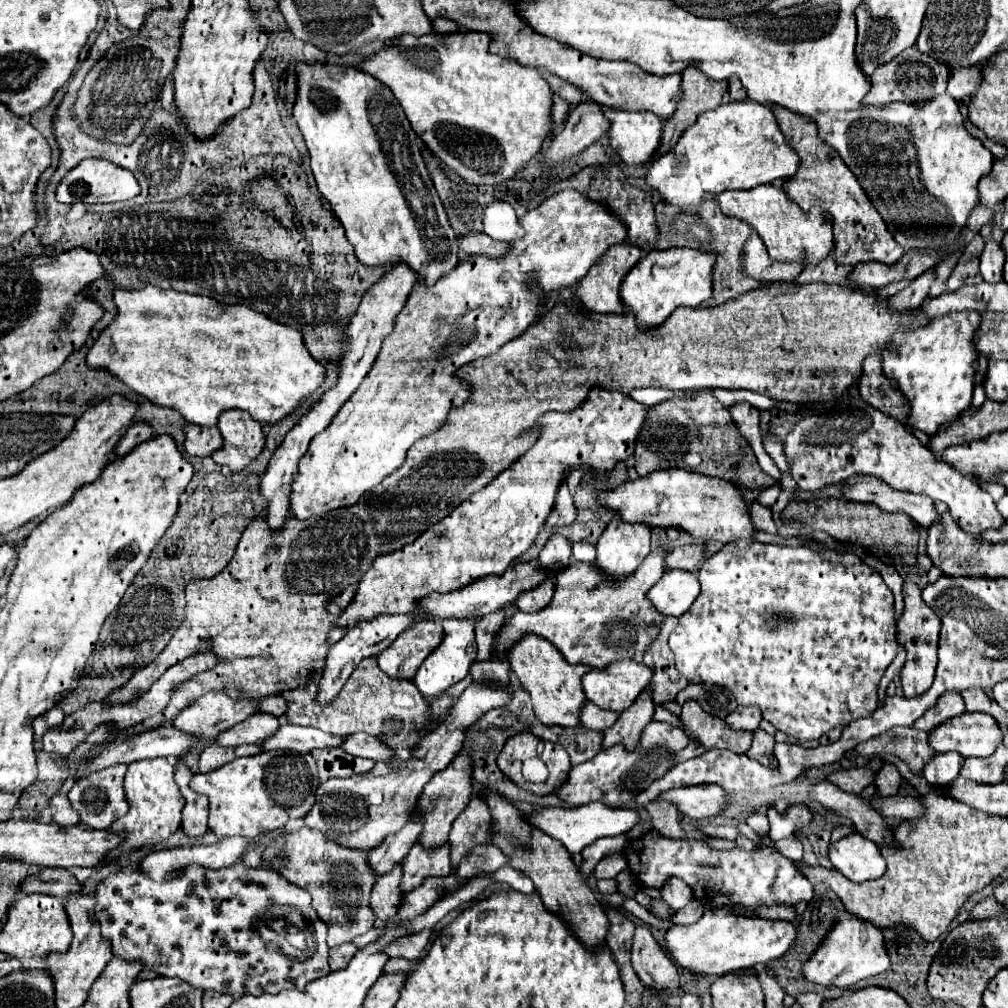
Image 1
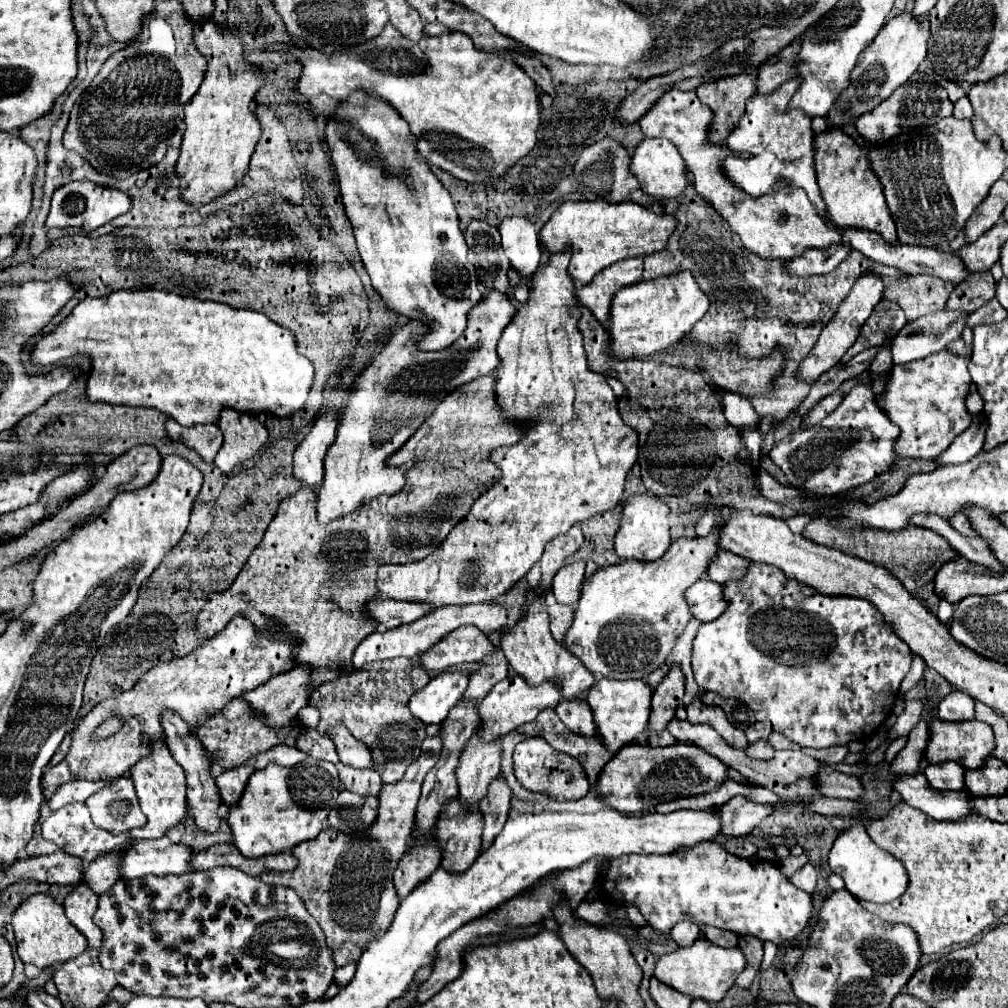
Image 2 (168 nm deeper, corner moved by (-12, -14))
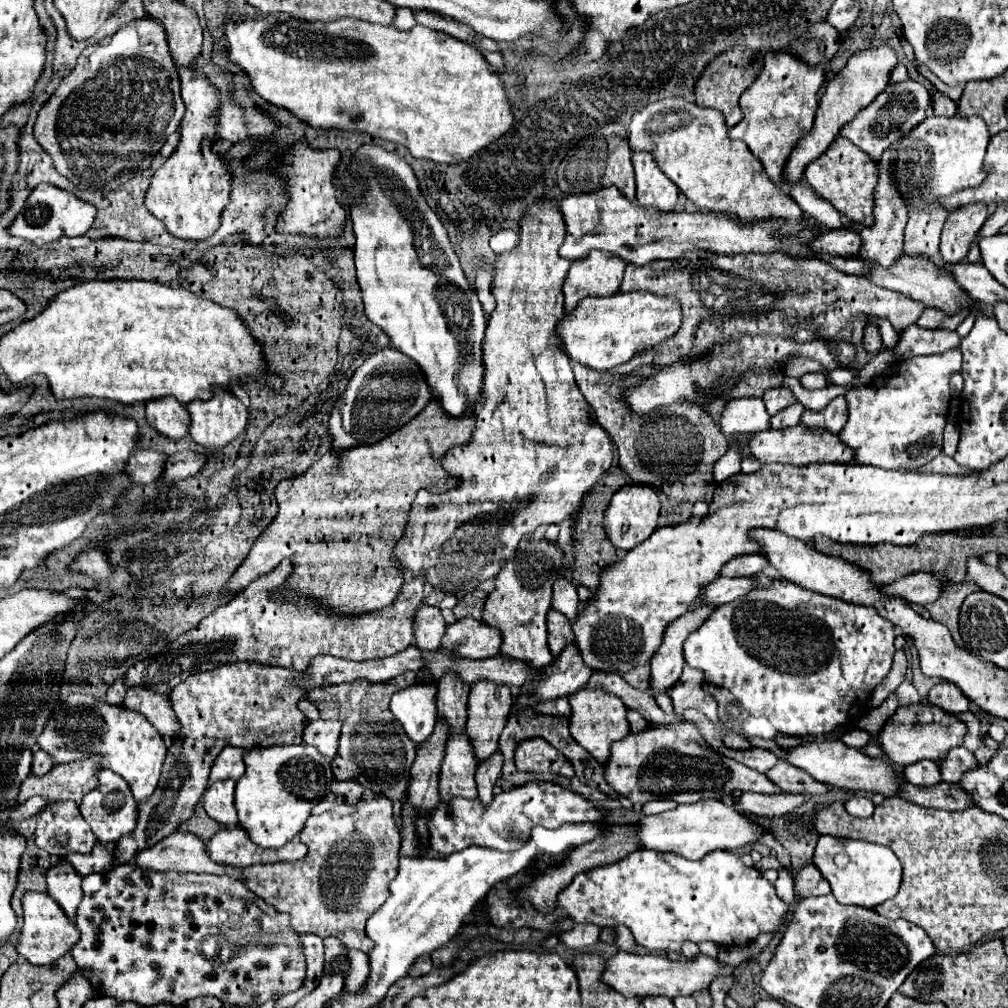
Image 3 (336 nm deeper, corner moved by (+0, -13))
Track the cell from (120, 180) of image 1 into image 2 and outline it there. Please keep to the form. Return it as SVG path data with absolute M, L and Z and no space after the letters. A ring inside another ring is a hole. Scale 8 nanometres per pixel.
M88 180L68 182L62 188L58 188L52 196L50 214L46 218L46 228L80 228L80 230L92 232L92 230L104 226L106 222L110 222L112 218L126 214L130 210L130 204L132 204L130 196L120 190L96 186Z

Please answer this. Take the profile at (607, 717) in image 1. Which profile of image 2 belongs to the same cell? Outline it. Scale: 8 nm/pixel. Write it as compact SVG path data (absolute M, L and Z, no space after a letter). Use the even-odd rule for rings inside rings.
M562 700L556 706L560 720L582 736L596 736L596 726L592 720L592 710L584 700Z

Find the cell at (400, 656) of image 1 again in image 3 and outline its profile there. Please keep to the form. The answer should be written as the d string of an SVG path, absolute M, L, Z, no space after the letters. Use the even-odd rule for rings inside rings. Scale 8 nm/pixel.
M472 617L458 619L446 627L440 649L466 659L494 657L500 649L500 633Z

